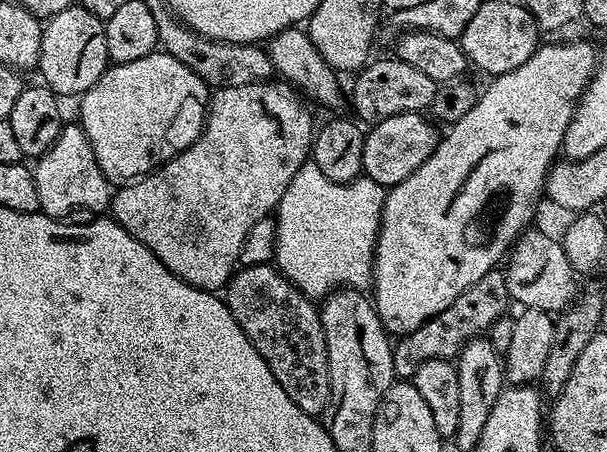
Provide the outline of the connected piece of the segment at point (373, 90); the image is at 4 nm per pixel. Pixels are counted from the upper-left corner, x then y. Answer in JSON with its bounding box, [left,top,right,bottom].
[353,56,439,124]

